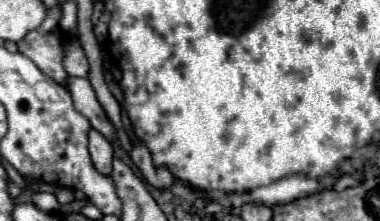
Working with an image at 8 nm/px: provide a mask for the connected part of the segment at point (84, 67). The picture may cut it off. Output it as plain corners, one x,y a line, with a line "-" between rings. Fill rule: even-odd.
74,40
74,42
68,42
64,46
64,50
66,50
66,56
64,56
64,68
66,68
66,72
70,76
82,76
82,78
86,78
90,66
88,66
88,58
86,58
82,46

